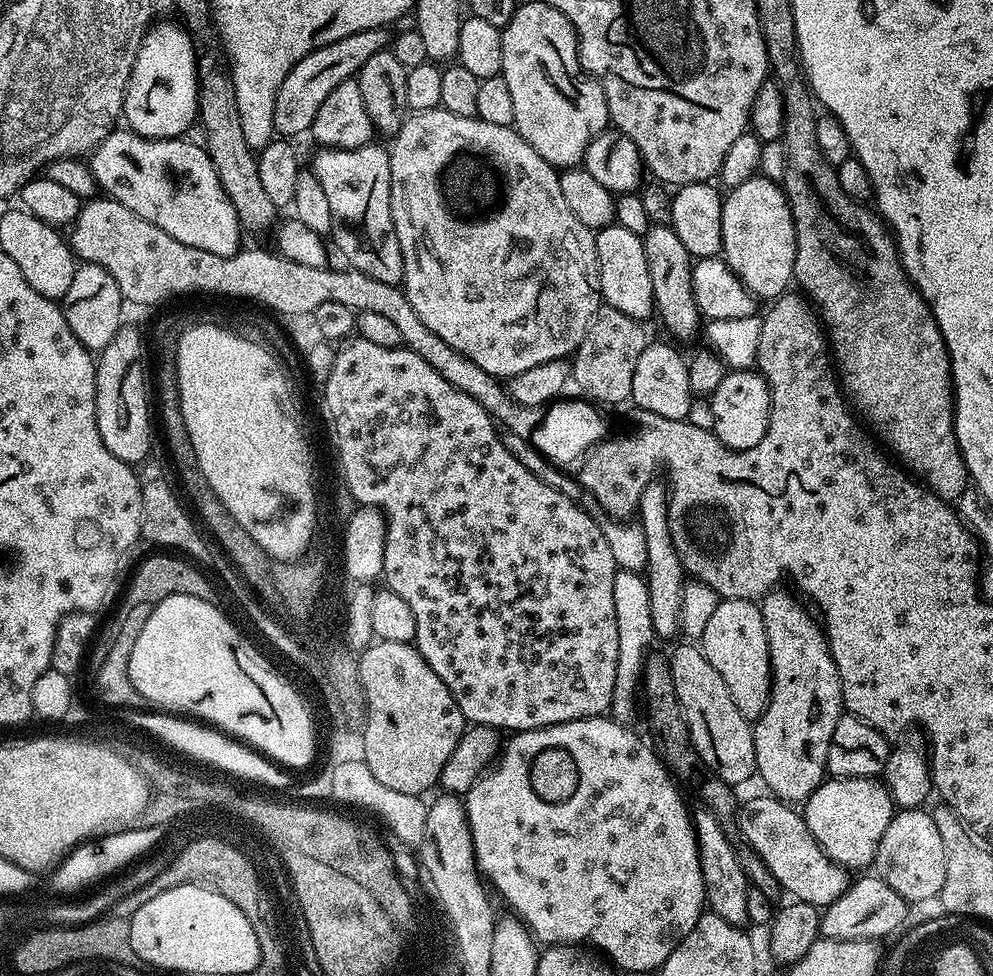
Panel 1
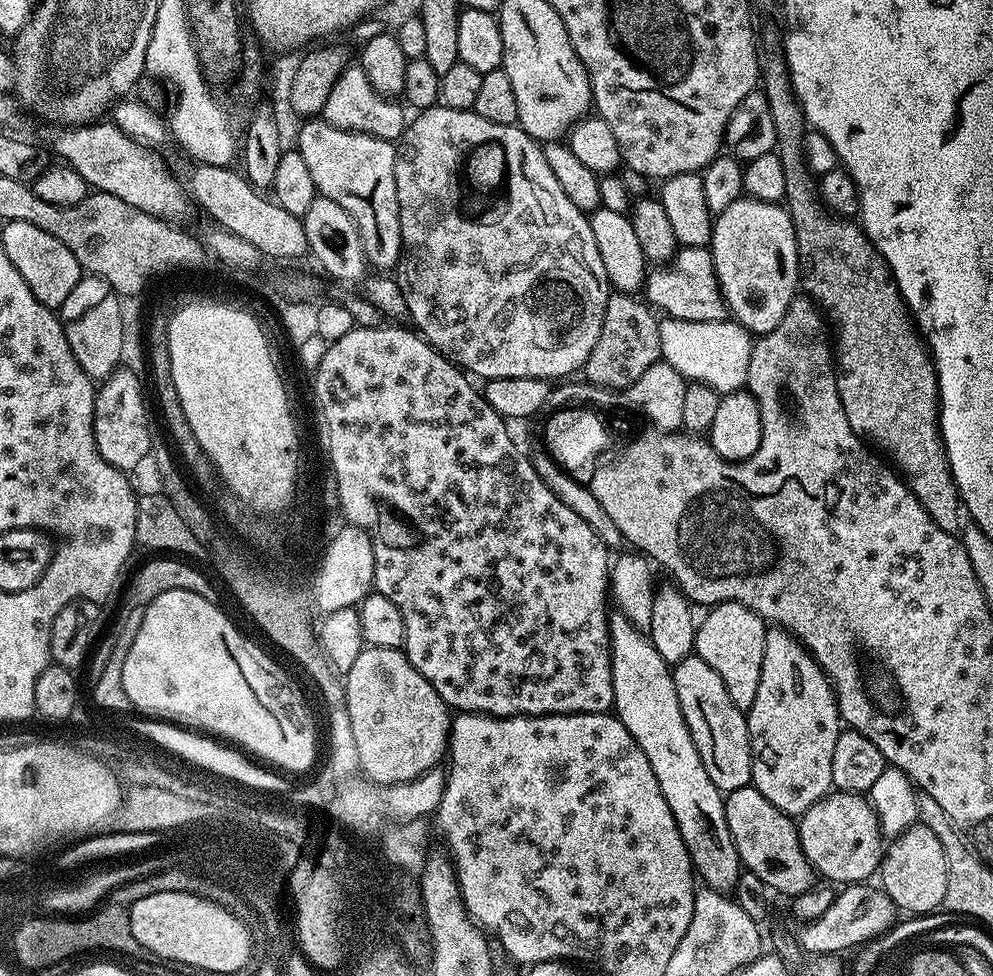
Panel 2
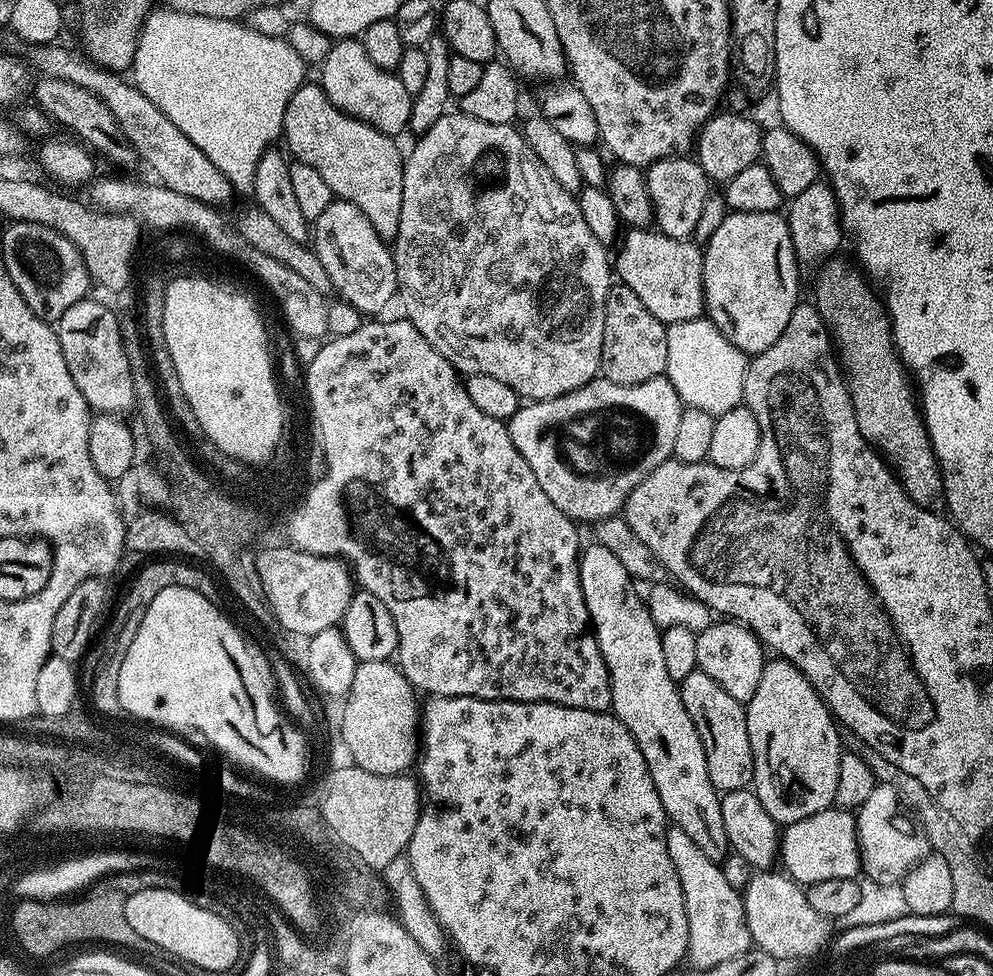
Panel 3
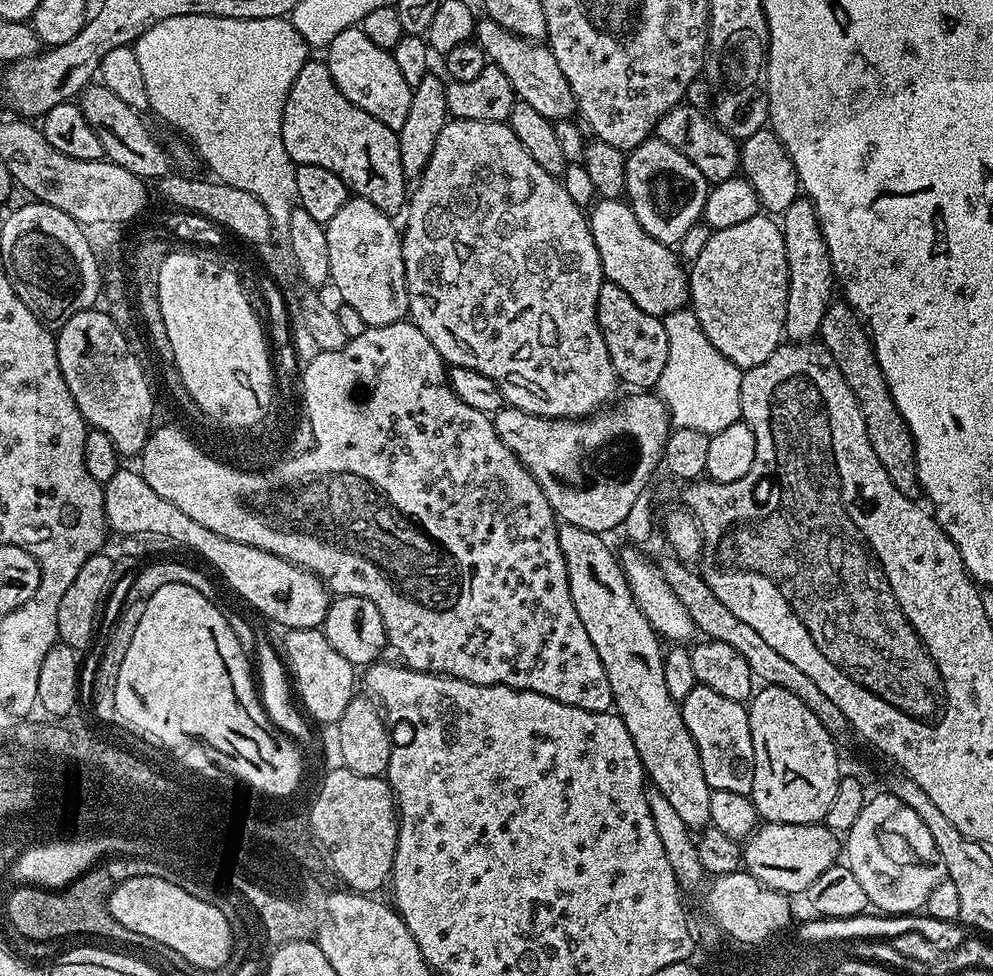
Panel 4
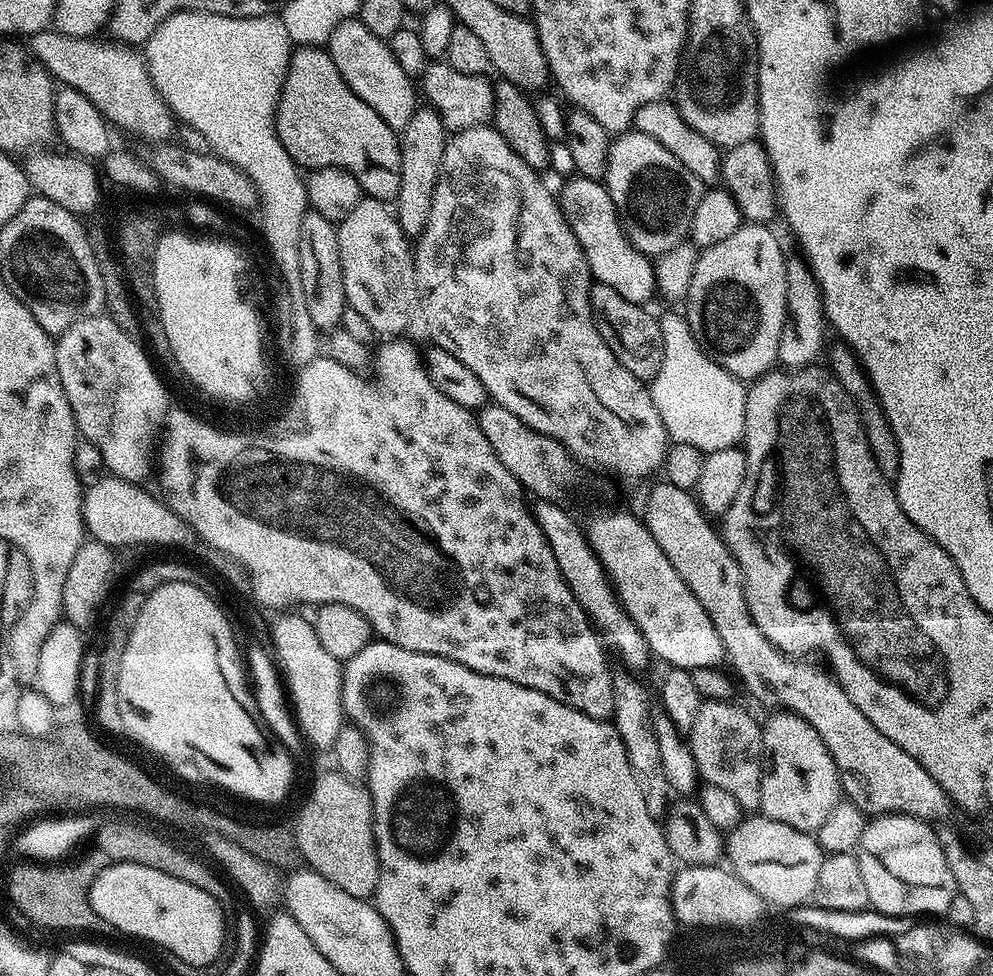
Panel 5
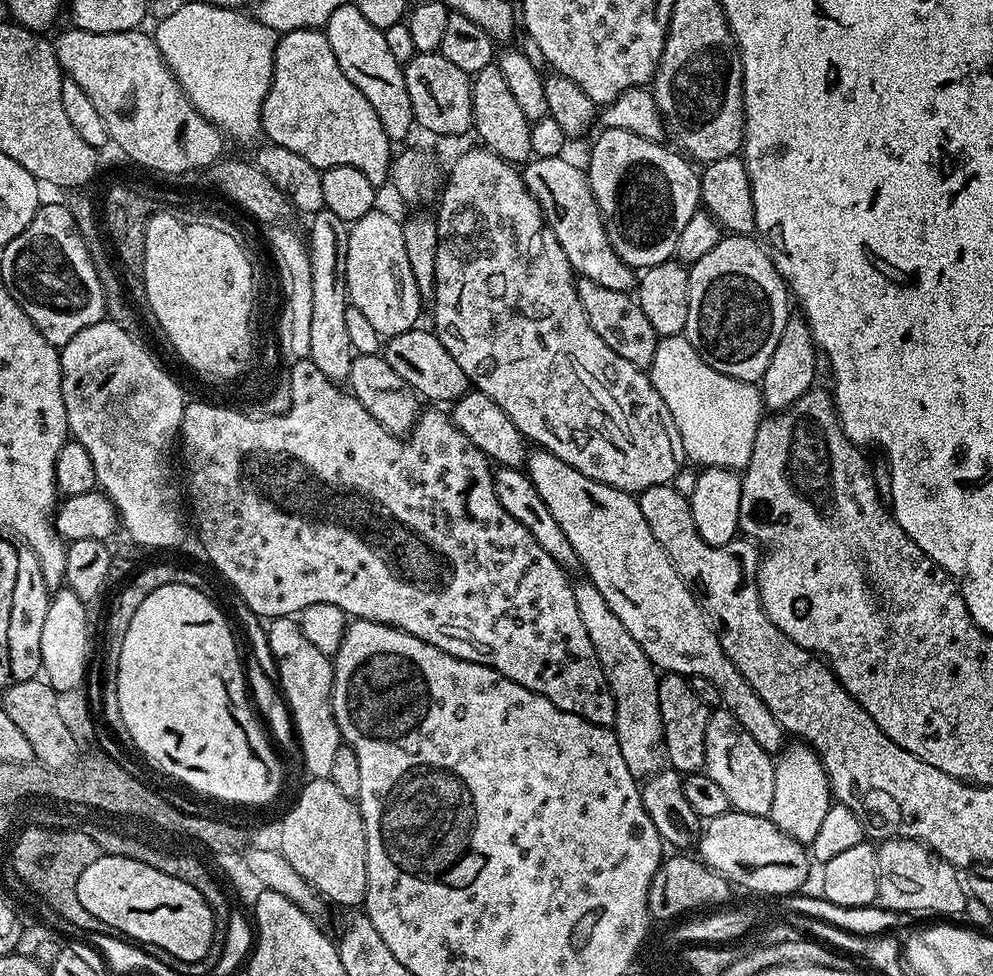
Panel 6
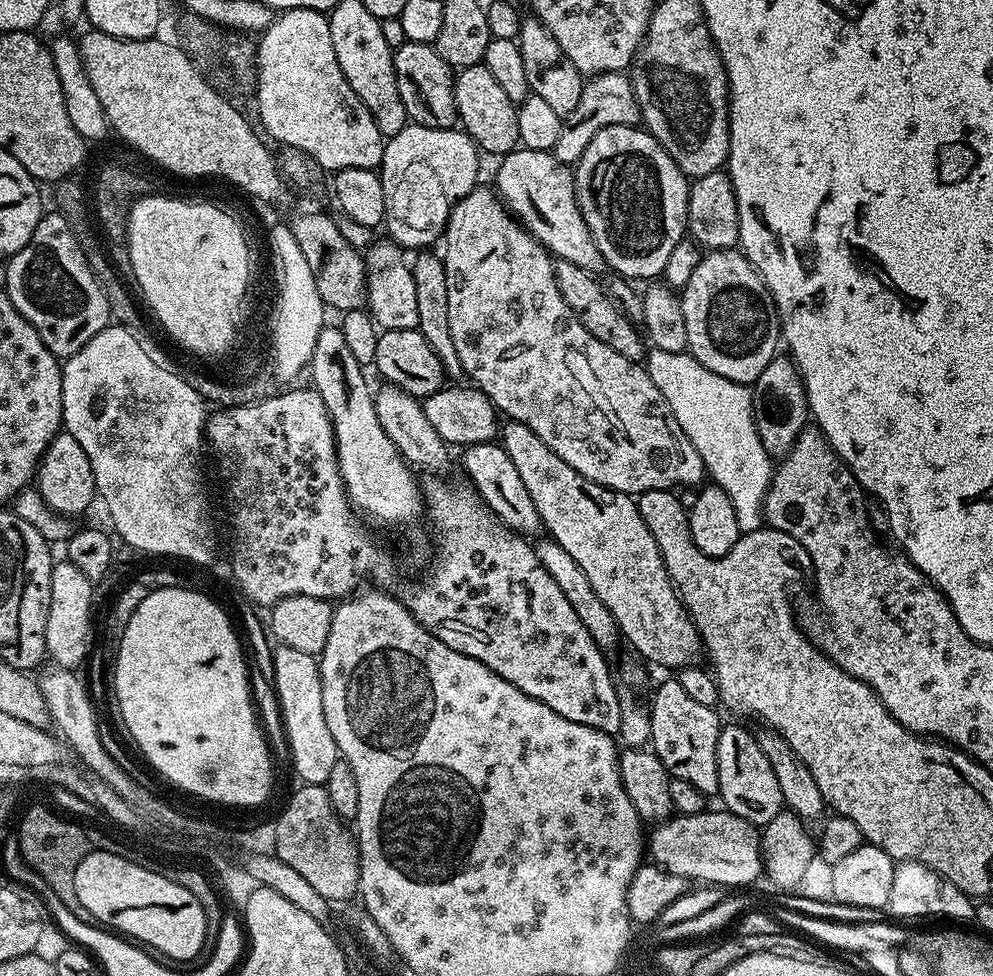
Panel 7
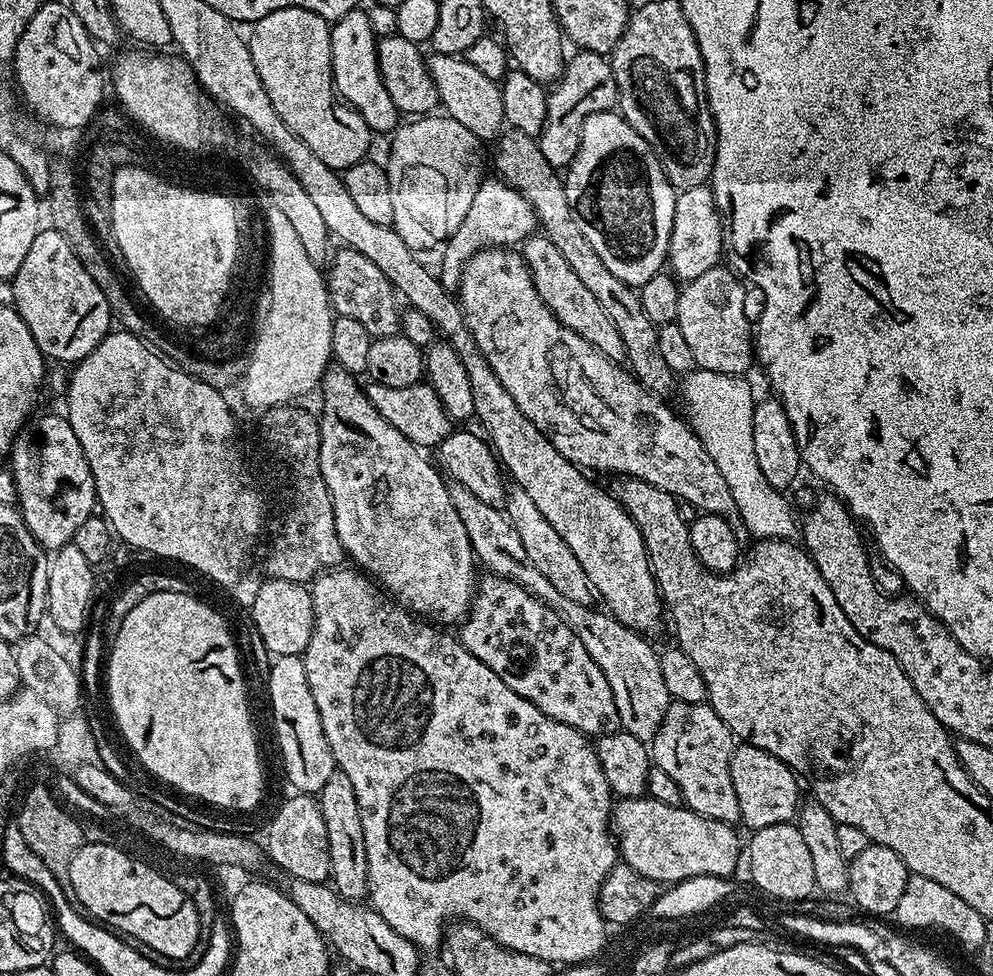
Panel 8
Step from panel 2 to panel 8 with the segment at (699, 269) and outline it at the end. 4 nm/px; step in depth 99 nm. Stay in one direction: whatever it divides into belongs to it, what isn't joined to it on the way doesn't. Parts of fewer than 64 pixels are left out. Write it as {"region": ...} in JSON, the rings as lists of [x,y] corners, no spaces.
{"region":[[[499,178],[483,179],[475,191],[474,202],[462,219],[462,224],[443,245],[444,257],[440,260],[440,268],[438,267],[442,286],[449,290],[459,289],[461,271],[473,254],[482,251],[483,248],[523,245],[537,228],[538,213],[530,200]]]}

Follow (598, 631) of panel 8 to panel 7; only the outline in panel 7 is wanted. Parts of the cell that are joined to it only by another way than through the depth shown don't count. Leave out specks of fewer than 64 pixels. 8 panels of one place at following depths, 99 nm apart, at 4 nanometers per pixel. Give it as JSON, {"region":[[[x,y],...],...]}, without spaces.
{"region":[[[384,382],[379,385],[381,388],[374,392],[372,409],[378,414],[378,422],[382,422],[382,430],[386,430],[386,436],[394,442],[394,446],[400,451],[400,456],[413,469],[419,470],[424,474],[431,474],[433,477],[440,478],[452,464],[450,446],[430,426],[430,421],[426,419],[424,405],[417,397],[411,396],[406,390],[398,386]]]}

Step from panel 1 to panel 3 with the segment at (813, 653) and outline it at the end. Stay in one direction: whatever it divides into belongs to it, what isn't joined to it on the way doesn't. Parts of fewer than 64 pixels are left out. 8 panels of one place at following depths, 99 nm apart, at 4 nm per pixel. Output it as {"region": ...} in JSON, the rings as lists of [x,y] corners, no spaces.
{"region":[[[769,659],[762,670],[758,690],[754,690],[754,698],[746,702],[744,713],[754,758],[754,791],[777,825],[787,826],[833,807],[838,790],[838,762],[842,755],[841,729],[812,683],[790,661]]]}

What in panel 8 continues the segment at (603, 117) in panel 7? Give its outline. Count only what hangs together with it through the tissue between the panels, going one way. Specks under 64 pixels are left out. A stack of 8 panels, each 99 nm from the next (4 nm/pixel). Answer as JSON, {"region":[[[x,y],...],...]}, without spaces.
{"region":[[[580,50],[575,54],[577,56],[573,60],[571,57],[565,63],[560,79],[551,85],[546,106],[546,122],[538,137],[546,162],[550,162],[550,166],[557,170],[567,169],[574,162],[586,118],[590,118],[590,114],[613,111],[618,104],[611,63],[598,52]]]}

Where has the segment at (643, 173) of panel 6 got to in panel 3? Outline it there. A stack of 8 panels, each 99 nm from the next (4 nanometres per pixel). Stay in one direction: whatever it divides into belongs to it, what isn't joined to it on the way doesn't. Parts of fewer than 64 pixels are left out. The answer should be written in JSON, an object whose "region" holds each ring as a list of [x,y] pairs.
{"region":[[[677,154],[648,165],[646,179],[655,227],[670,238],[689,239],[694,226],[698,226],[698,217],[702,215],[702,202],[706,202],[710,195],[710,181],[706,173],[700,169],[695,159]]]}

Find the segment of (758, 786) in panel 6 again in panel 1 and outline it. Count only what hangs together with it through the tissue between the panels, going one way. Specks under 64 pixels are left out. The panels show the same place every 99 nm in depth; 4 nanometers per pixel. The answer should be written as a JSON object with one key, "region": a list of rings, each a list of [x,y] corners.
{"region":[[[684,642],[667,657],[669,672],[673,676],[674,694],[680,706],[680,712],[688,728],[688,739],[699,763],[709,768],[708,772],[722,782],[739,786],[751,776],[757,775],[754,758],[753,725],[734,706],[722,674],[710,666],[699,647],[692,642]]]}

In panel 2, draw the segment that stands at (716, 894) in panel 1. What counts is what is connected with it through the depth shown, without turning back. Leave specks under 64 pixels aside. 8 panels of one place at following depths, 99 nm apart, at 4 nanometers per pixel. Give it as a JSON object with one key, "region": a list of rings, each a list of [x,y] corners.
{"region":[[[619,610],[609,615],[608,640],[612,644],[614,715],[622,722],[622,726],[626,726],[626,730],[630,730],[634,742],[642,746],[642,754],[646,754],[650,761],[654,778],[658,778],[658,787],[662,789],[662,798],[666,798],[666,806],[670,806],[670,814],[674,814],[678,834],[682,834],[682,842],[686,842],[686,850],[692,858],[695,873],[702,880],[704,878],[703,883],[707,887],[725,894],[731,893],[740,877],[742,865],[738,850],[734,846],[734,838],[730,838],[730,826],[726,826],[725,793],[721,792],[718,786],[714,786],[714,782],[710,782],[710,774],[706,774],[706,766],[698,754],[698,746],[694,746],[694,738],[690,738],[686,718],[682,718],[682,706],[678,706],[678,690],[674,690],[672,668],[662,658],[662,654],[654,650],[647,635],[632,625]]]}

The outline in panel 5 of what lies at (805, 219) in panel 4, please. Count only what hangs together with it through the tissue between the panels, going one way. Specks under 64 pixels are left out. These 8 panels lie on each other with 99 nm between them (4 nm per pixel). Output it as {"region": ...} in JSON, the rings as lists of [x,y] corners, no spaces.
{"region":[[[789,259],[786,263],[786,306],[788,307],[788,315],[784,317],[782,338],[778,338],[776,359],[788,370],[815,365],[819,361],[816,359],[819,356],[821,359],[826,348],[826,343],[824,344],[826,321],[824,318],[824,299],[807,259]]]}

